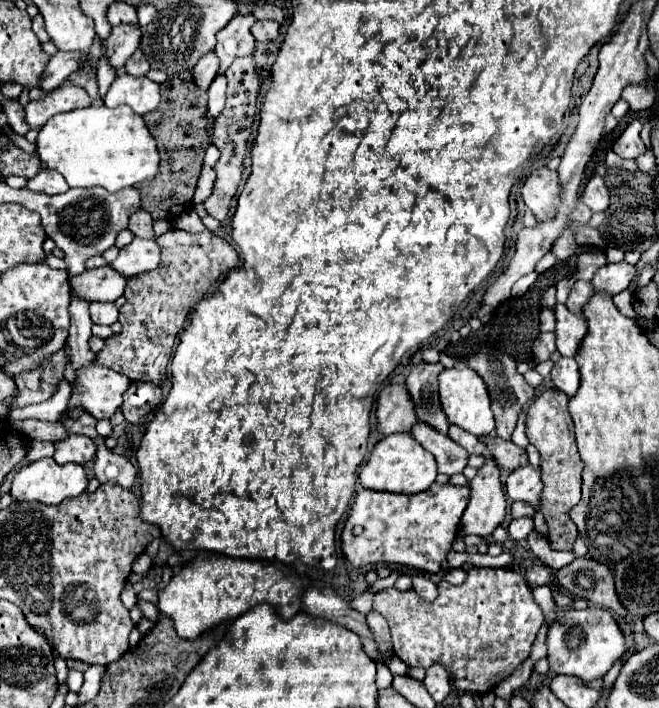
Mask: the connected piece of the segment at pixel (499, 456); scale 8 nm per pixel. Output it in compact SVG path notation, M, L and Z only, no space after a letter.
M484 435L484 437L480 437L480 441L486 443L494 461L506 471L514 471L514 469L524 467L528 463L526 451L516 447L512 441L504 441L498 435Z

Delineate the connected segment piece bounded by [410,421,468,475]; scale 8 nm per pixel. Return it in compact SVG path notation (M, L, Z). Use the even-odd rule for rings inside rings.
M416 421L410 433L424 449L428 449L436 457L438 473L446 473L446 475L462 473L468 461L468 453L458 443L454 443L448 435L440 433L438 429L430 427L424 421Z

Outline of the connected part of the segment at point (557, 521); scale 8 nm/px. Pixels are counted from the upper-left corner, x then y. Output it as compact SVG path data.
M544 389L536 395L532 405L526 413L526 437L540 453L542 465L542 513L548 523L548 541L552 549L558 551L572 551L572 545L578 537L576 525L570 519L570 509L580 501L580 483L582 483L582 469L584 463L580 459L574 435L574 423L568 413L568 395L556 389Z

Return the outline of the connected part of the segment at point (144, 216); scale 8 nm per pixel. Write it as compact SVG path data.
M136 211L130 215L130 225L128 229L138 235L138 237L152 237L154 231L152 231L152 215L146 213L146 211Z

